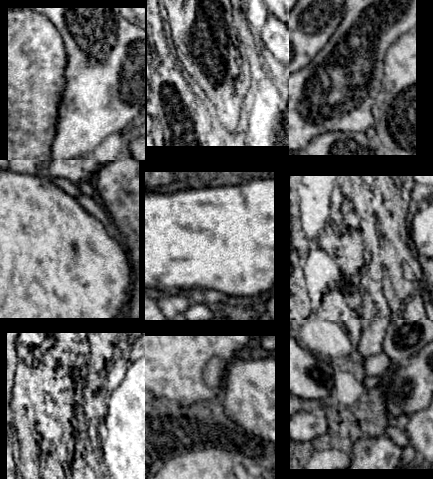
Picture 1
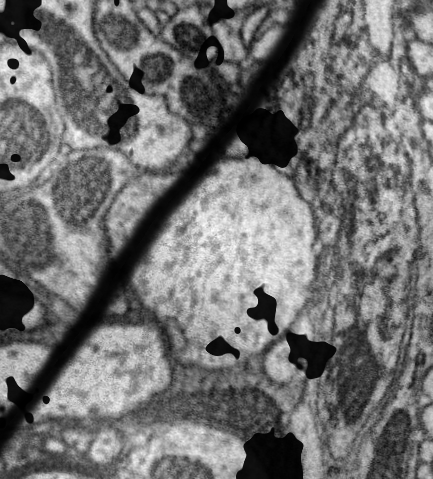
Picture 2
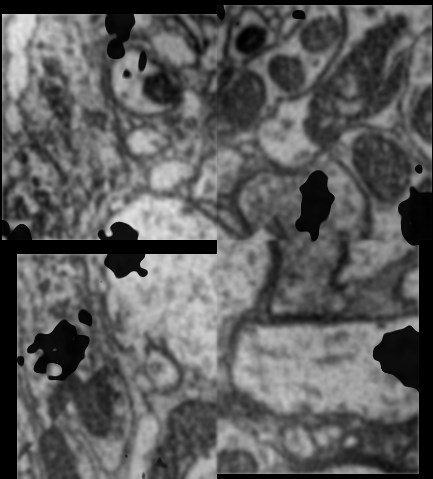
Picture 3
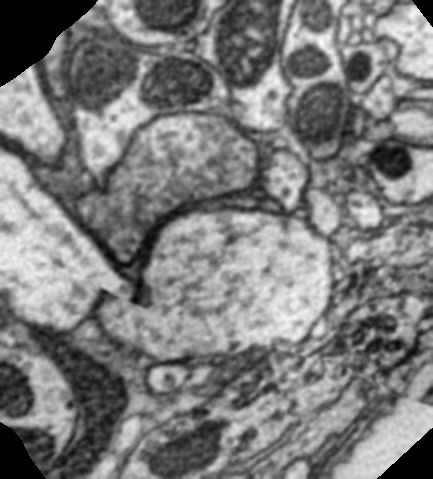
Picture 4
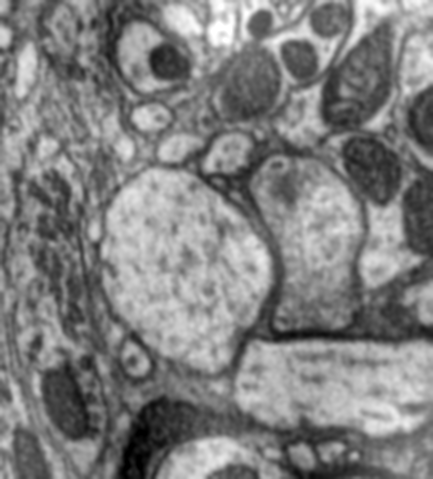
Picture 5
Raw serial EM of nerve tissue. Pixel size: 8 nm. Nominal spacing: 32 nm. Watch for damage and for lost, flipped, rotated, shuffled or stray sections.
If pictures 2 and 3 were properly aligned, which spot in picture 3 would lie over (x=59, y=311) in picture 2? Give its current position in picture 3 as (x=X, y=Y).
(x=390, y=280)

